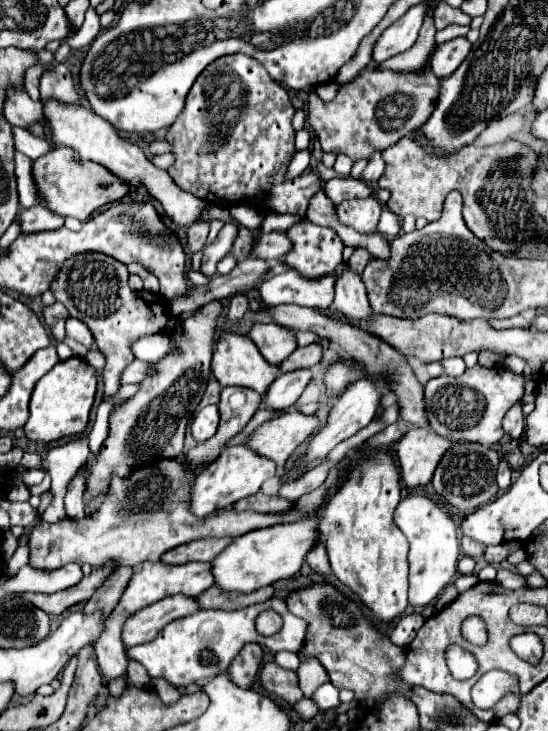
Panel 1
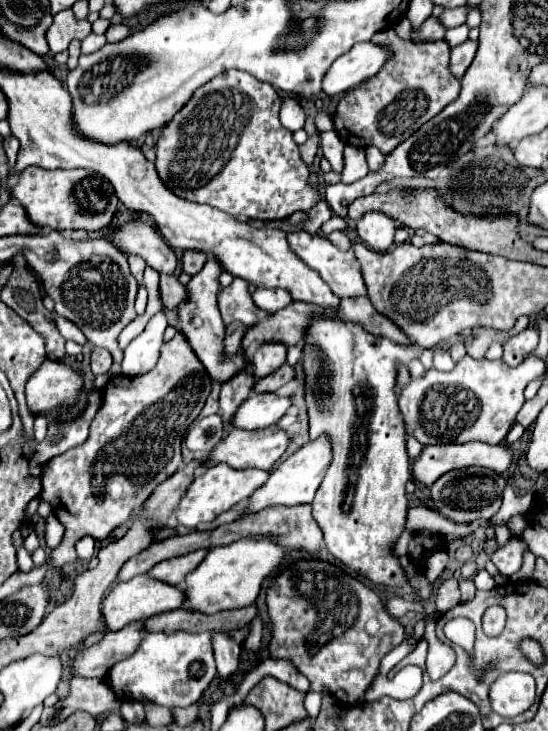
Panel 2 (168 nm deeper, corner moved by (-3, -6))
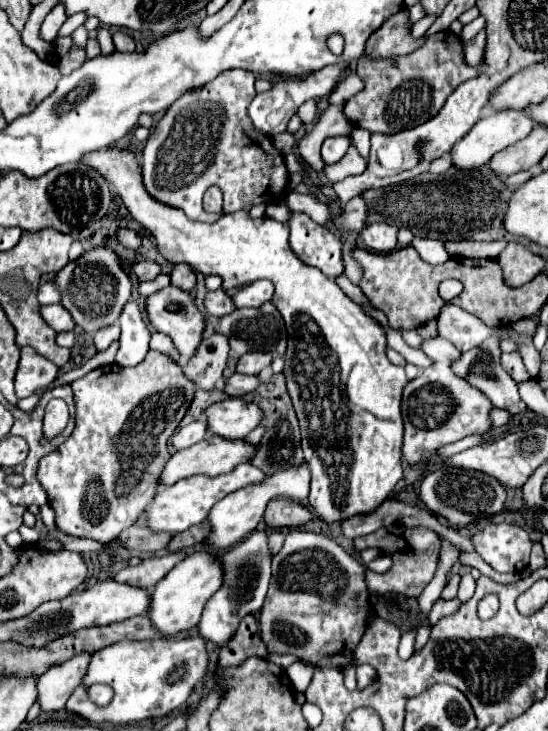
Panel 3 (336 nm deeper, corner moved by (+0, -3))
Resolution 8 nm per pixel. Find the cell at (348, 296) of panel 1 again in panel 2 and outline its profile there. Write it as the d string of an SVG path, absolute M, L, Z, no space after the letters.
M289 232L287 242L291 246L291 250L313 270L317 270L321 274L321 278L329 284L329 288L333 290L333 294L337 298L359 298L367 294L365 282L363 282L363 274L359 270L359 260L355 258L353 250L349 252L341 252L337 246L333 246L327 238L321 236L313 236L309 232Z

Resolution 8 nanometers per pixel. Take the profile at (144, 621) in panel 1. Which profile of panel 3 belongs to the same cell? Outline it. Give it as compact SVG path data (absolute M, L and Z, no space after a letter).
M82 653L76 655L74 659L54 665L50 667L36 683L38 689L38 705L42 709L42 713L54 713L54 711L62 711L68 697L72 695L72 691L80 685L86 667L90 661L90 653Z

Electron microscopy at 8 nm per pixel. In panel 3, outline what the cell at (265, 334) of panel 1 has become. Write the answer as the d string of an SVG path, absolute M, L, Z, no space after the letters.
M248 353L248 355L242 355L242 359L236 365L236 371L244 375L258 375L270 363L272 363L270 353Z

